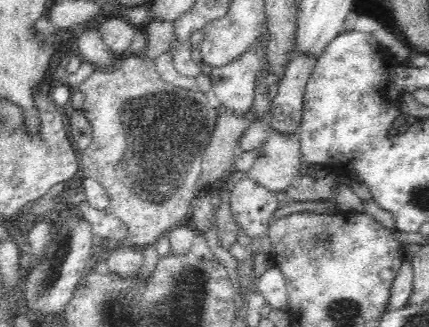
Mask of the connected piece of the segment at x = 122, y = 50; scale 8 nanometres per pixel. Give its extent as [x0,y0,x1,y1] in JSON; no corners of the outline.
[97,16,138,58]

